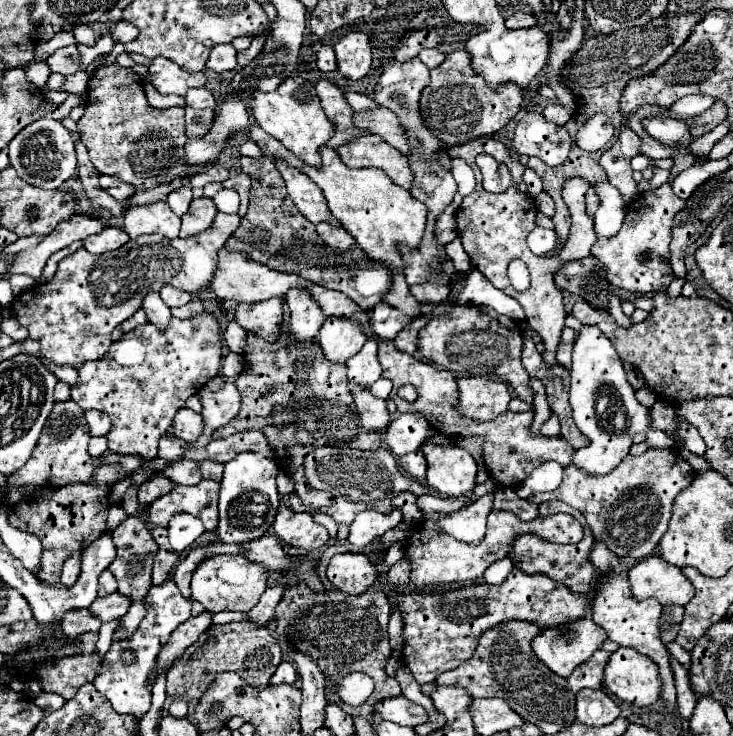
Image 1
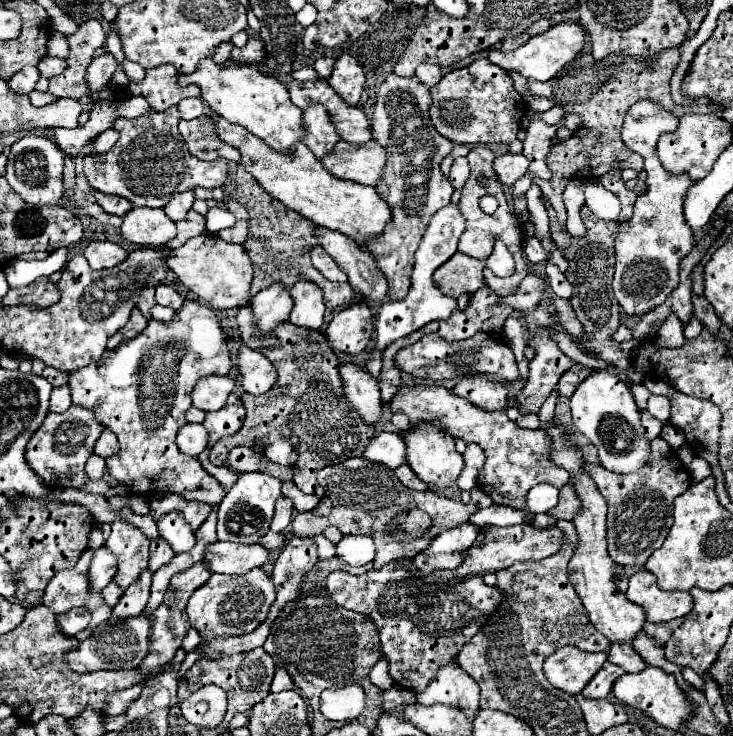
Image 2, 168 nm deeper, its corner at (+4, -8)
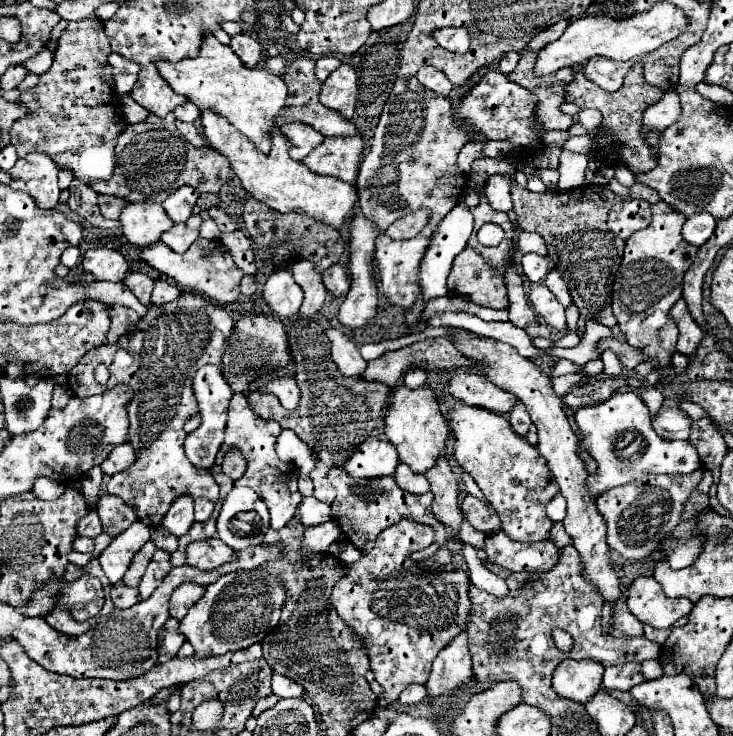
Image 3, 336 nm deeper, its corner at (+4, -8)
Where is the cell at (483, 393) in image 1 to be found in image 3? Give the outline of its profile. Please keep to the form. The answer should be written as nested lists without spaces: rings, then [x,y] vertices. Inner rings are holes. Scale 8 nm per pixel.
[[[455,374],[449,380],[449,392],[469,406],[481,406],[499,414],[509,412],[517,402],[511,392],[497,388],[484,375],[479,374]]]

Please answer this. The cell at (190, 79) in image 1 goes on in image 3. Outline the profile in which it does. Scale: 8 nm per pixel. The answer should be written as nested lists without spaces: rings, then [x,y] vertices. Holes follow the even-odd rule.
[[[155,64],[143,66],[137,84],[131,90],[131,98],[141,104],[145,110],[157,114],[157,116],[167,116],[175,106],[187,102],[185,96],[179,96],[173,92],[173,88],[163,80]]]

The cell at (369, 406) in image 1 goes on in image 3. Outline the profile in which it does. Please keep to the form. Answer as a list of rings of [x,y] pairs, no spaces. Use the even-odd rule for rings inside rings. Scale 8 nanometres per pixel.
[[[327,328],[325,334],[331,340],[331,358],[335,360],[339,372],[349,378],[361,378],[367,368],[367,362],[361,358],[355,342],[337,328]]]

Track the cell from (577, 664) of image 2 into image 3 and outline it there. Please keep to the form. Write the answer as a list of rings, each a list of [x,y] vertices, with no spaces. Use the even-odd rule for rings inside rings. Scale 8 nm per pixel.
[[[567,658],[553,672],[553,688],[559,696],[583,704],[601,688],[603,670],[601,662]]]

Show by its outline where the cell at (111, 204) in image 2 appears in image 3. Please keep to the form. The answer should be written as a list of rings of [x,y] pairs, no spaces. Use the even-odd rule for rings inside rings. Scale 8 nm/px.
[[[99,196],[99,208],[101,208],[101,214],[105,218],[111,218],[111,220],[117,220],[121,210],[127,208],[129,202],[123,200],[123,198],[115,198],[115,196]]]

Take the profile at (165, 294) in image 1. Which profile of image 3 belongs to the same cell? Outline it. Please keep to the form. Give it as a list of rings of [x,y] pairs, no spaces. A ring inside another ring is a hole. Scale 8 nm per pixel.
[[[155,282],[155,290],[153,290],[153,296],[151,296],[151,304],[167,304],[167,302],[173,302],[177,296],[181,294],[181,288],[175,286],[175,284],[169,284],[169,282]]]

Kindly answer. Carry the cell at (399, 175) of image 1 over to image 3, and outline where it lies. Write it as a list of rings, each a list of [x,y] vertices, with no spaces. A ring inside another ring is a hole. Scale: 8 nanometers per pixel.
[[[333,136],[325,138],[303,162],[323,176],[333,176],[343,182],[355,184],[363,154],[363,140],[359,136]]]

